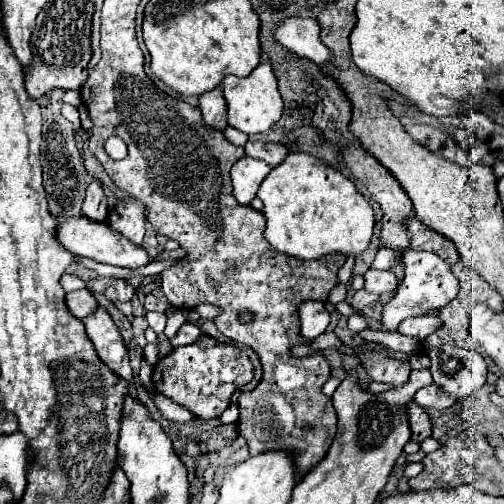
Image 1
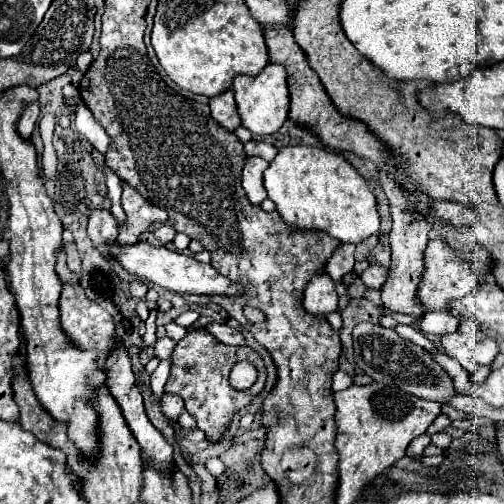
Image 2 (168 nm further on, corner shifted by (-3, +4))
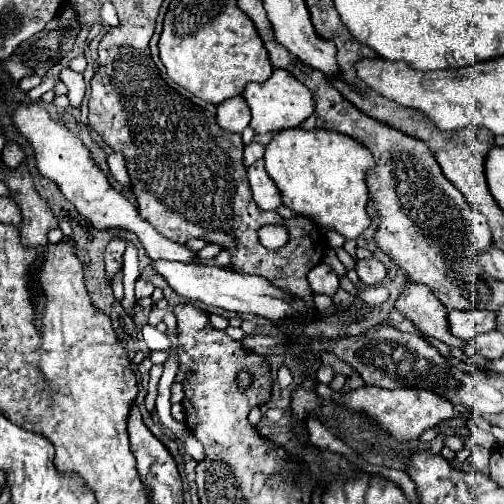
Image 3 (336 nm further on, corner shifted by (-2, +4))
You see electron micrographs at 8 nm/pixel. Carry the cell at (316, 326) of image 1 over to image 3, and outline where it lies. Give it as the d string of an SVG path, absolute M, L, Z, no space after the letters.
M320 262L318 266L314 266L308 272L308 282L310 282L310 288L314 292L320 292L320 294L334 296L334 292L338 290L338 276L336 276L336 272L324 262Z

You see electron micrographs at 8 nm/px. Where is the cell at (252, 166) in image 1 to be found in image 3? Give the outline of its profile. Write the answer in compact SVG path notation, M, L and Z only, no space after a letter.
M256 160L248 168L248 182L254 200L262 210L278 210L282 206L280 190L276 190L276 184L272 182L272 178L268 178L268 172L264 170L264 160Z

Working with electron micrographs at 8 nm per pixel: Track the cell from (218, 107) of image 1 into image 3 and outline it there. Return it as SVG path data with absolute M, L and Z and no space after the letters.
M242 96L230 98L218 106L216 122L222 130L228 132L242 132L250 124L250 110Z

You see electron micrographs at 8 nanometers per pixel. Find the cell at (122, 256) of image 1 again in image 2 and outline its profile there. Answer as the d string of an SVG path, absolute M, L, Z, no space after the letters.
M119 242L109 244L109 254L115 258L127 272L137 274L153 284L159 284L171 292L191 292L191 294L223 294L223 296L239 296L243 288L229 278L223 278L211 264L201 264L183 252L167 250L165 246L151 246L147 242L137 242L133 246L121 246Z

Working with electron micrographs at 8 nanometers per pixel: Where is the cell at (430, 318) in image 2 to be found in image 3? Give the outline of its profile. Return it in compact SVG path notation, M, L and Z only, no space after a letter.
M450 310L448 322L450 322L450 332L458 338L464 338L466 342L476 334L492 332L494 328L498 328L496 314L488 310L464 310L464 312Z

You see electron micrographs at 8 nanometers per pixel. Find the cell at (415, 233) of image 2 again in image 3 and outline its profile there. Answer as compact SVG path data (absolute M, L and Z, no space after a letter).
M410 282L404 294L396 300L396 310L412 320L424 336L432 336L464 352L464 340L448 334L448 308L434 298L428 286Z

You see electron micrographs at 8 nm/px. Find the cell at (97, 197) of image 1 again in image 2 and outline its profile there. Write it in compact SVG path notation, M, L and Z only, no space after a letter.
M93 208L89 214L87 234L103 256L109 256L105 244L117 240L117 218L105 208Z

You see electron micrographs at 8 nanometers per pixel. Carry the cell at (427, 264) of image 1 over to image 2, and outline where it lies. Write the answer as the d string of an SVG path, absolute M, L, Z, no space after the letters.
M433 238L425 248L425 270L421 274L421 284L417 288L417 302L421 308L425 308L425 312L447 312L449 304L469 294L477 286L481 274L487 272L489 272L489 254L483 248L473 244L471 254L459 256L459 252L455 252L445 238Z

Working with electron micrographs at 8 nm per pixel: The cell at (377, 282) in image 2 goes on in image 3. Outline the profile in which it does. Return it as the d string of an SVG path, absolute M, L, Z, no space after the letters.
M368 258L368 260L358 260L356 262L356 272L358 278L362 280L362 284L366 286L376 286L382 282L382 278L386 276L386 266L382 262L378 262L376 258Z

